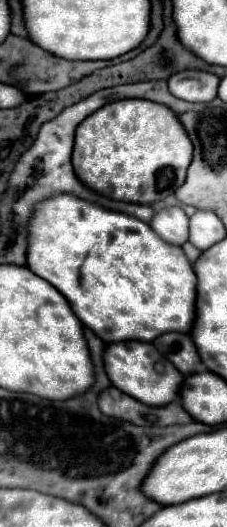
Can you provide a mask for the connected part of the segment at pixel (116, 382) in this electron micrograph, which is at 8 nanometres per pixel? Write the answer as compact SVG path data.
M118 341L108 343L104 347L104 369L112 385L130 397L136 397L138 401L144 401L146 405L164 405L164 401L174 401L178 397L178 389L182 385L184 375L178 373L178 369L160 353L156 353L152 343L140 343L140 341Z

